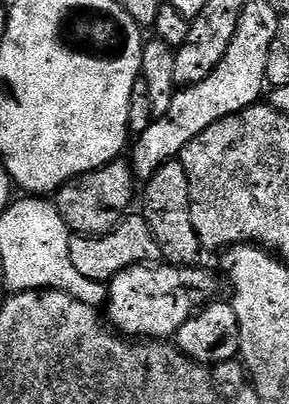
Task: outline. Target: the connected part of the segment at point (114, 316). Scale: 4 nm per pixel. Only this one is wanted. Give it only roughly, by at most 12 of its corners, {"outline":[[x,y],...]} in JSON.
{"outline":[[197,265],[123,269],[108,322],[165,341],[216,296]]}

